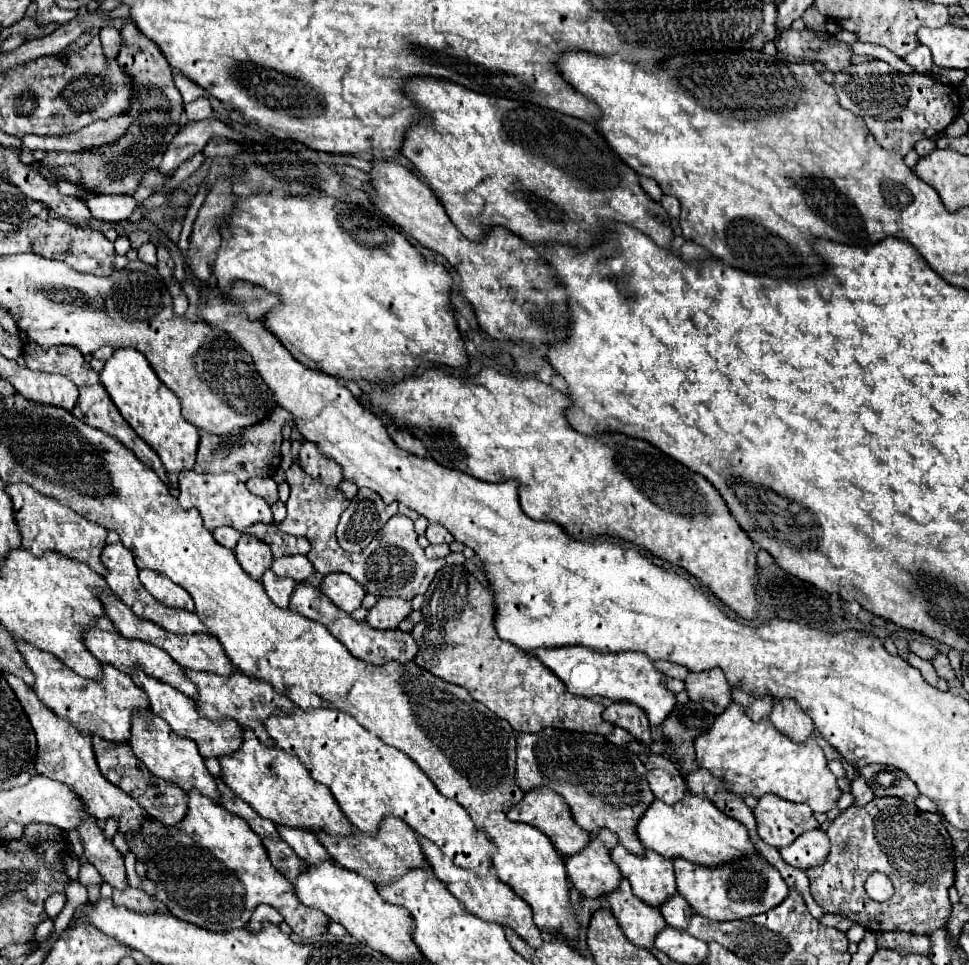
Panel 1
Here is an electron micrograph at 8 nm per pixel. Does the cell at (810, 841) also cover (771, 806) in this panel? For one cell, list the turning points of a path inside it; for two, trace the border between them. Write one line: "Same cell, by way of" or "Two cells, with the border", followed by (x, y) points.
Two cells, with the border (779, 849), (789, 846), (794, 840), (796, 840), (796, 838), (798, 838), (798, 836), (804, 834), (804, 832), (809, 832), (815, 829), (822, 828)

